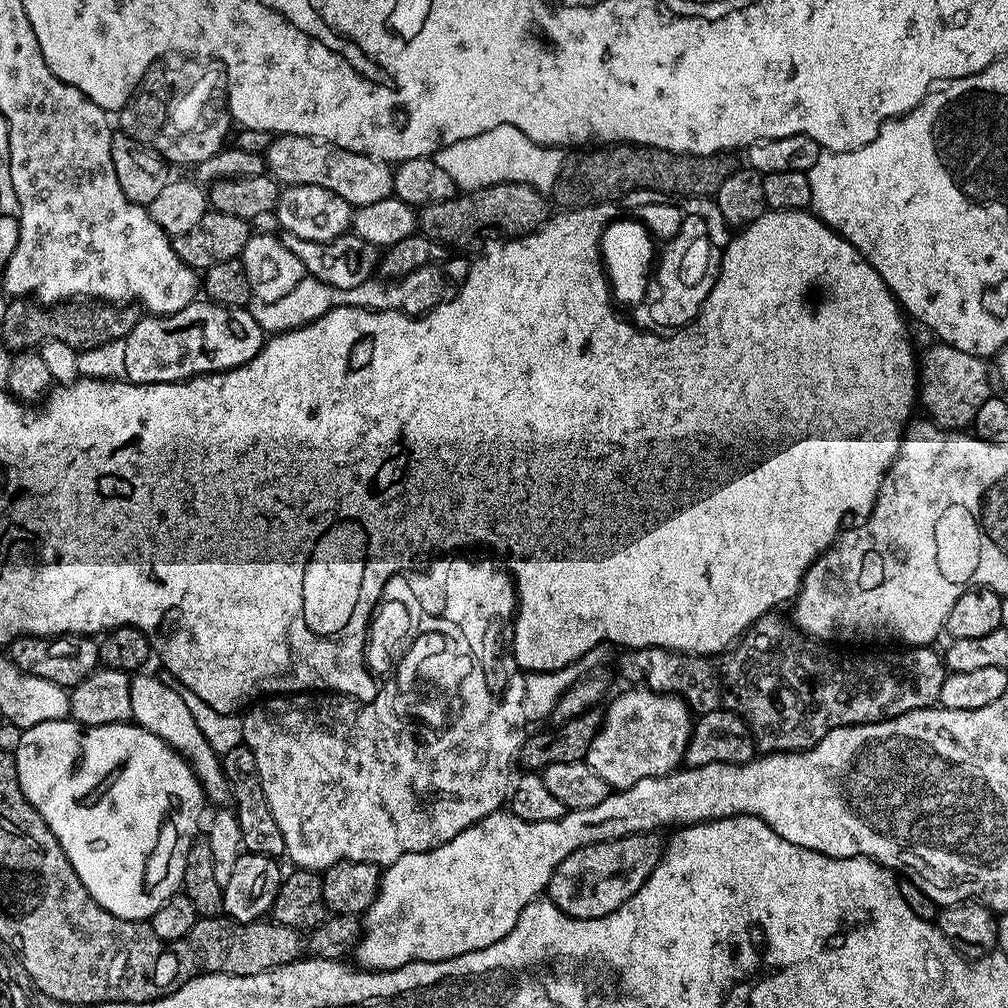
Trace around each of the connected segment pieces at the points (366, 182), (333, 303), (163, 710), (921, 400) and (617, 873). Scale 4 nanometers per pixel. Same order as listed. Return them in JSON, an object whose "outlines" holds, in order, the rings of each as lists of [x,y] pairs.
{"outlines":[[[[276,134],[273,135],[263,158],[267,175],[277,184],[323,186],[326,190],[334,190],[338,198],[346,198],[346,202],[351,204],[353,209],[370,206],[370,202],[382,202],[393,195],[393,169],[385,161],[342,150],[333,144],[324,143],[323,140],[312,140],[308,136]]],[[[305,278],[302,282],[298,282],[298,286],[294,286],[294,290],[290,290],[290,294],[285,294],[274,302],[253,299],[247,305],[247,310],[265,334],[279,334],[306,326],[310,322],[322,318],[322,314],[326,314],[331,308],[354,306],[355,308],[370,308],[377,312],[396,310],[400,307],[401,295],[398,283],[389,282],[384,278],[373,278],[362,286],[354,286],[350,290],[323,284],[315,278]]],[[[136,674],[130,679],[132,720],[150,734],[162,738],[162,742],[170,745],[191,764],[205,797],[211,803],[213,800],[216,806],[227,805],[230,800],[230,793],[221,757],[210,746],[210,742],[206,742],[206,731],[203,727],[200,728],[195,714],[192,713],[191,706],[184,701],[185,693],[177,690],[171,683],[168,683],[169,685],[163,684],[156,676],[144,675]]],[[[932,342],[918,364],[918,404],[928,411],[927,419],[931,423],[945,430],[964,430],[971,425],[982,402],[994,392],[989,365],[987,368],[984,364],[987,363],[974,354],[962,354],[954,346]]],[[[639,832],[617,840],[582,846],[556,867],[546,889],[547,899],[576,920],[602,918],[618,910],[654,874],[665,845],[656,832]]]]}

